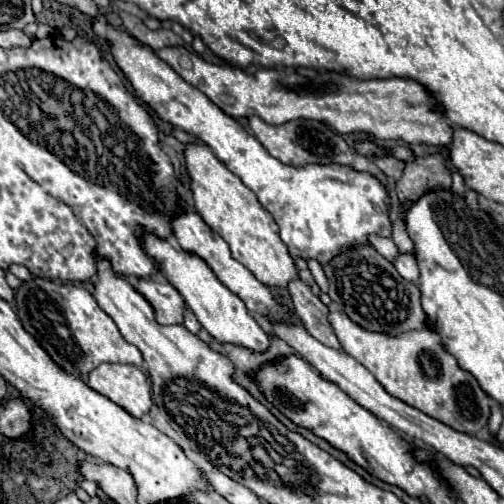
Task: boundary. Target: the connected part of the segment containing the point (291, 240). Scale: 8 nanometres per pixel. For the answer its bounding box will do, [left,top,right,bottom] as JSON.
[93,14,391,264]

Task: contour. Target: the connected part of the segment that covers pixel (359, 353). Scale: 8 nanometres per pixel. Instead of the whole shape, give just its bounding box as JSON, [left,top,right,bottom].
[329,310,489,436]

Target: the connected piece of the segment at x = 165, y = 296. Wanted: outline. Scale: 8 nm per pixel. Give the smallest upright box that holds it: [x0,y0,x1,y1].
[135,270,185,324]

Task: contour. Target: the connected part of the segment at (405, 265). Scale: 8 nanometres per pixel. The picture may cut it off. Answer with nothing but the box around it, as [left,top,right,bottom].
[393,252,419,282]

